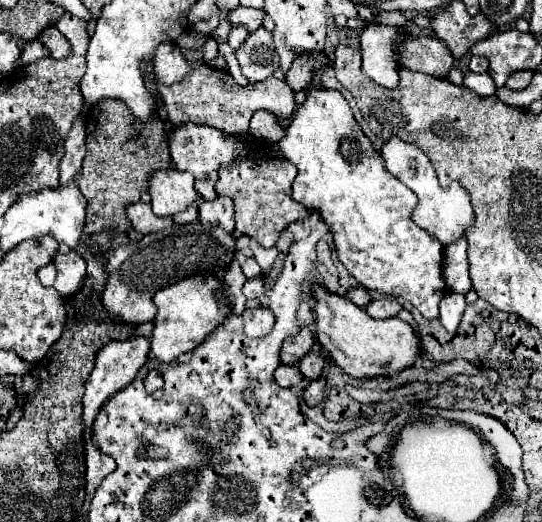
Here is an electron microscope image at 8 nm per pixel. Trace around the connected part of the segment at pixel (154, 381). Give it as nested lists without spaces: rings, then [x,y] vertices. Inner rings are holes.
[[[152,369],[152,371],[148,373],[148,377],[146,377],[144,385],[146,385],[146,391],[148,391],[148,393],[154,393],[156,389],[162,389],[164,379],[162,379],[162,375],[160,375],[158,371],[154,371],[154,369]]]

